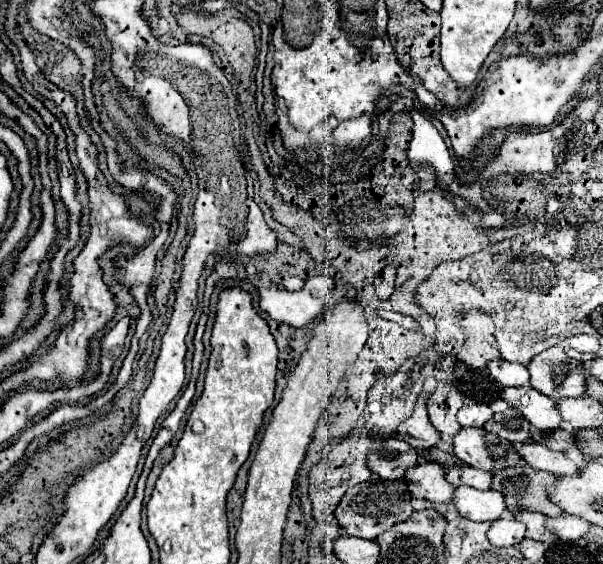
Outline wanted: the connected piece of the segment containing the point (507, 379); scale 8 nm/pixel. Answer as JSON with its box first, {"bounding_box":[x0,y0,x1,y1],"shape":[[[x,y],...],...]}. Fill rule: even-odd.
{"bounding_box":[486,358,530,386],"shape":[[[500,358],[500,360],[488,362],[486,368],[490,372],[490,378],[502,386],[528,386],[530,374],[524,364],[516,364]]]}

